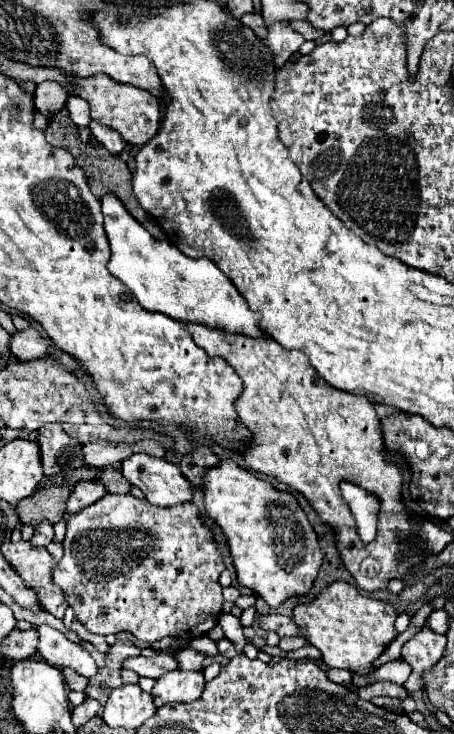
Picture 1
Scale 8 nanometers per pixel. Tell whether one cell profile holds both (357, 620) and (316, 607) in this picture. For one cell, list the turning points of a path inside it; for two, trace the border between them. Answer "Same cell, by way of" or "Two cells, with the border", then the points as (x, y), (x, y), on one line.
Same cell, by way of (351, 626), (328, 623)

